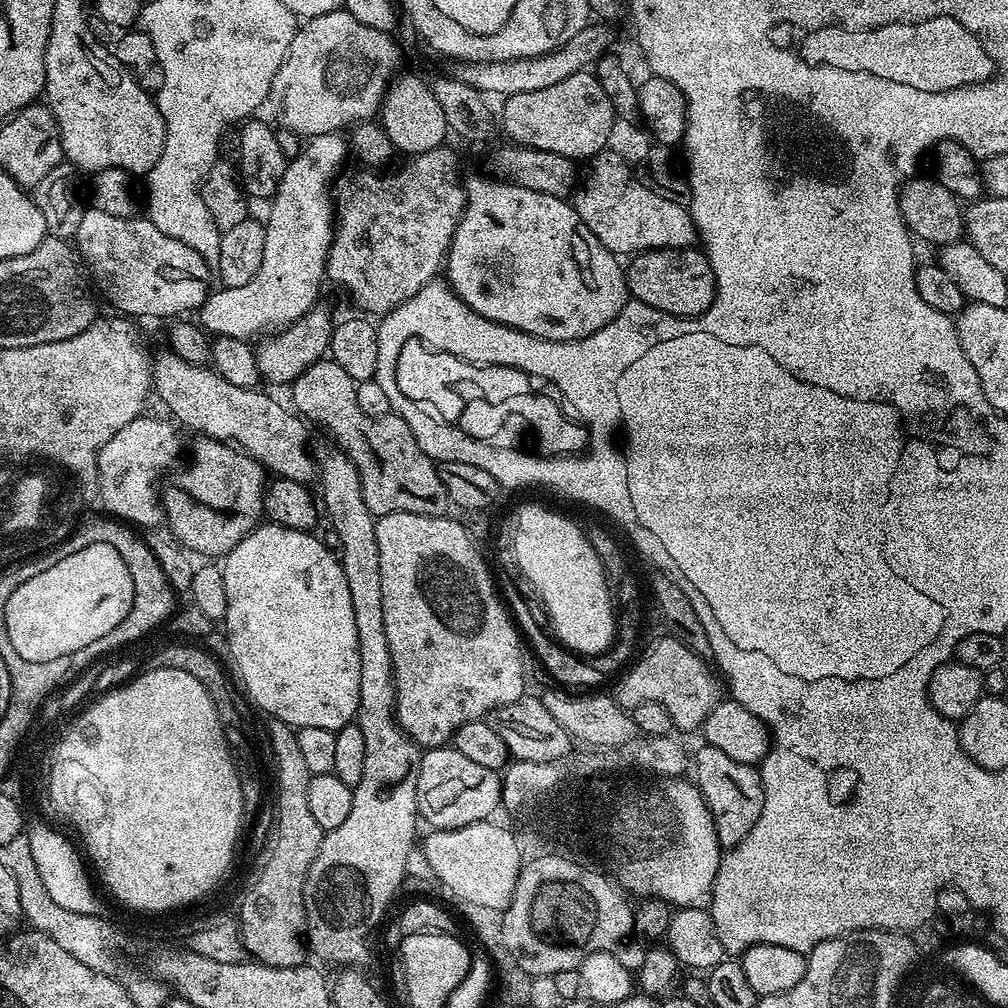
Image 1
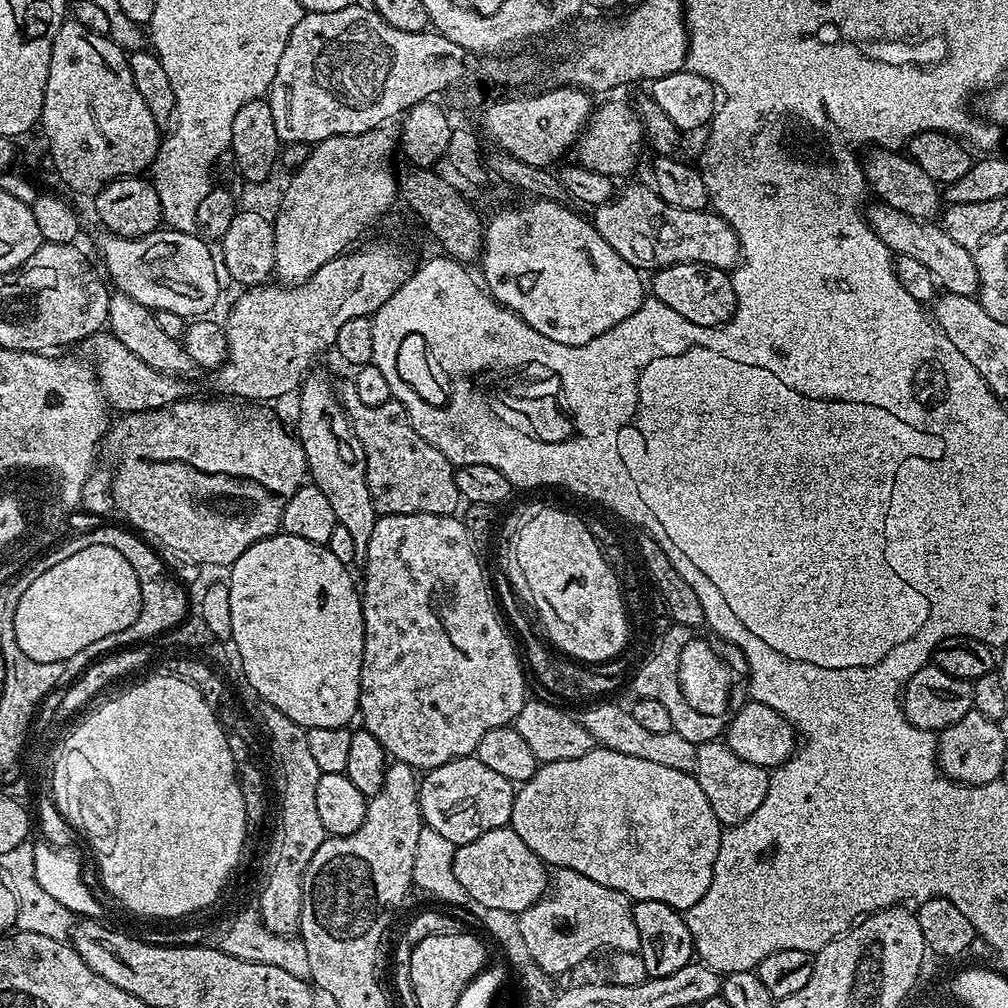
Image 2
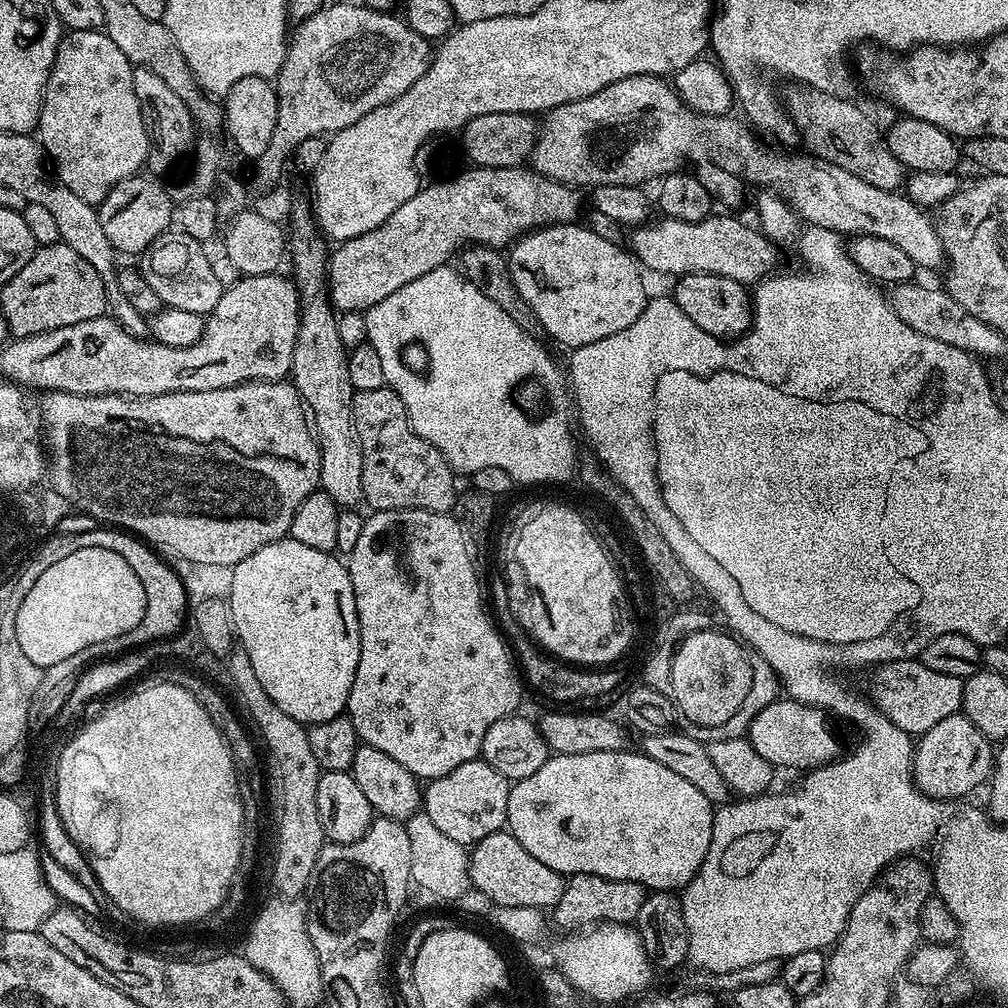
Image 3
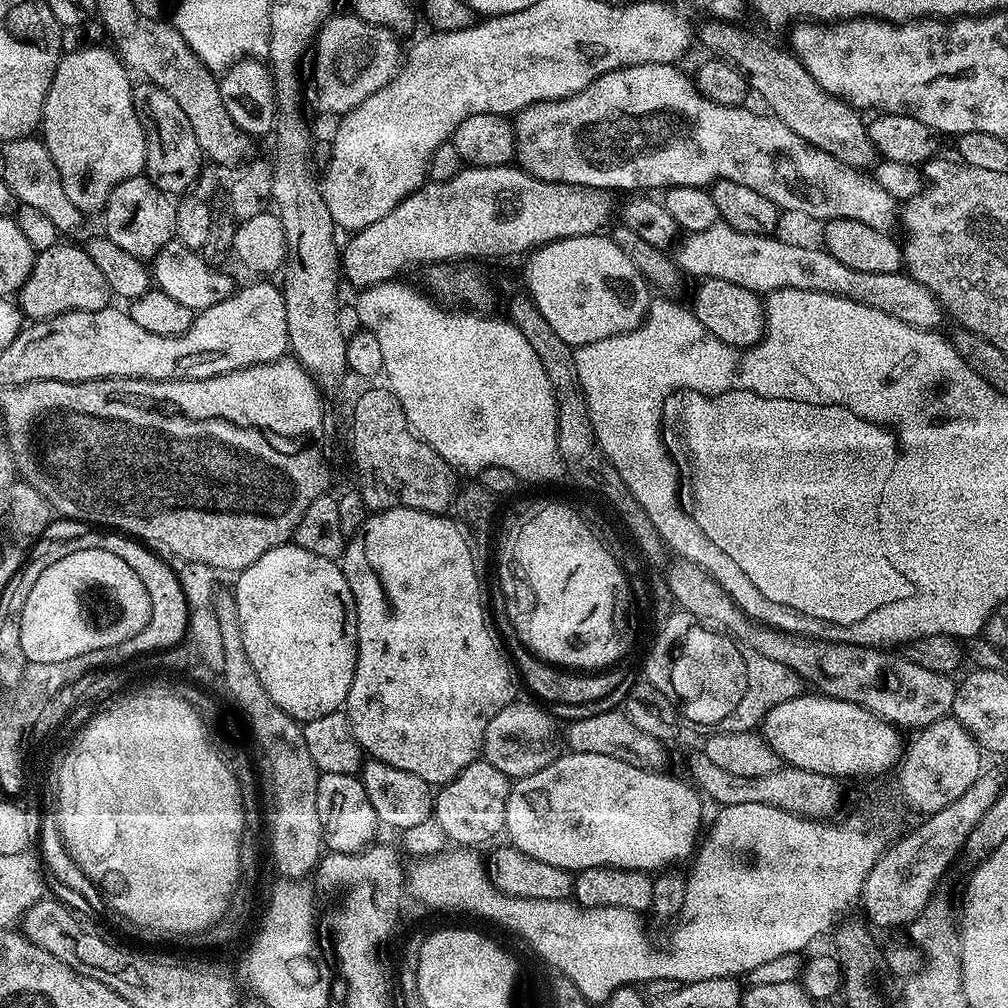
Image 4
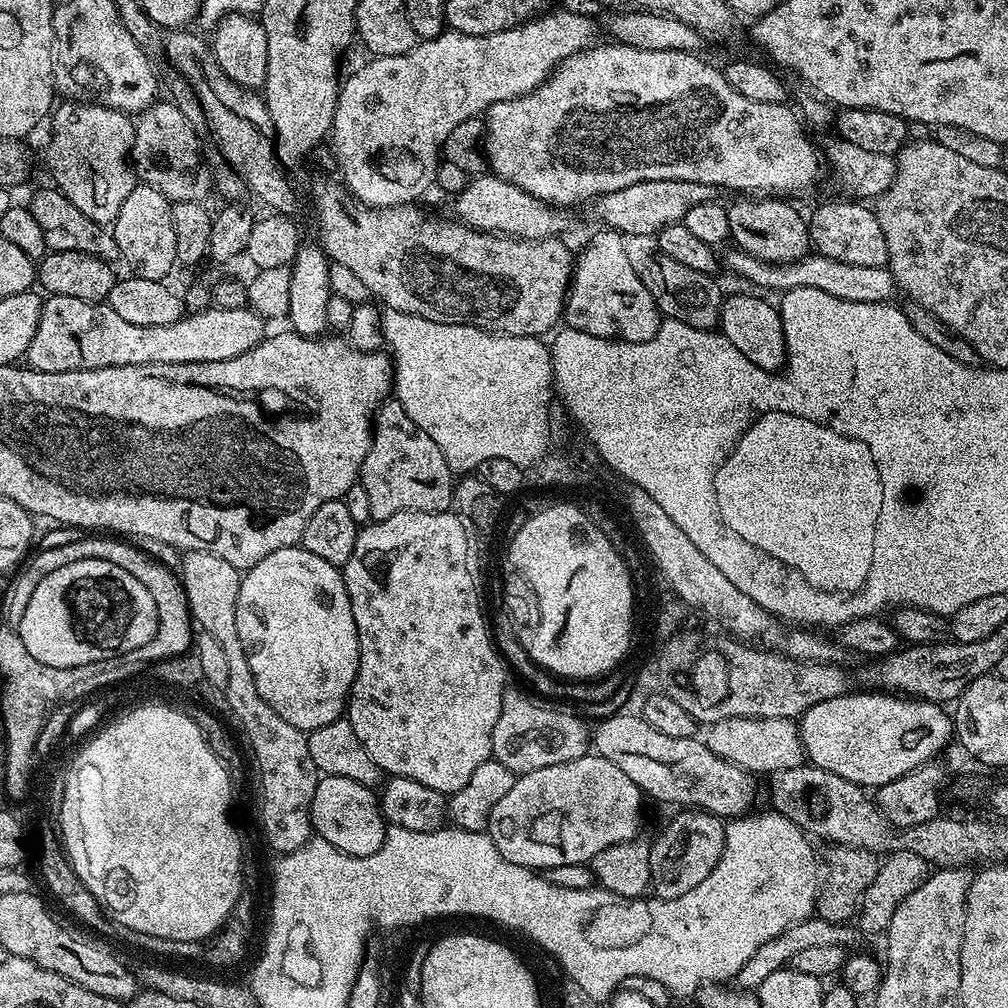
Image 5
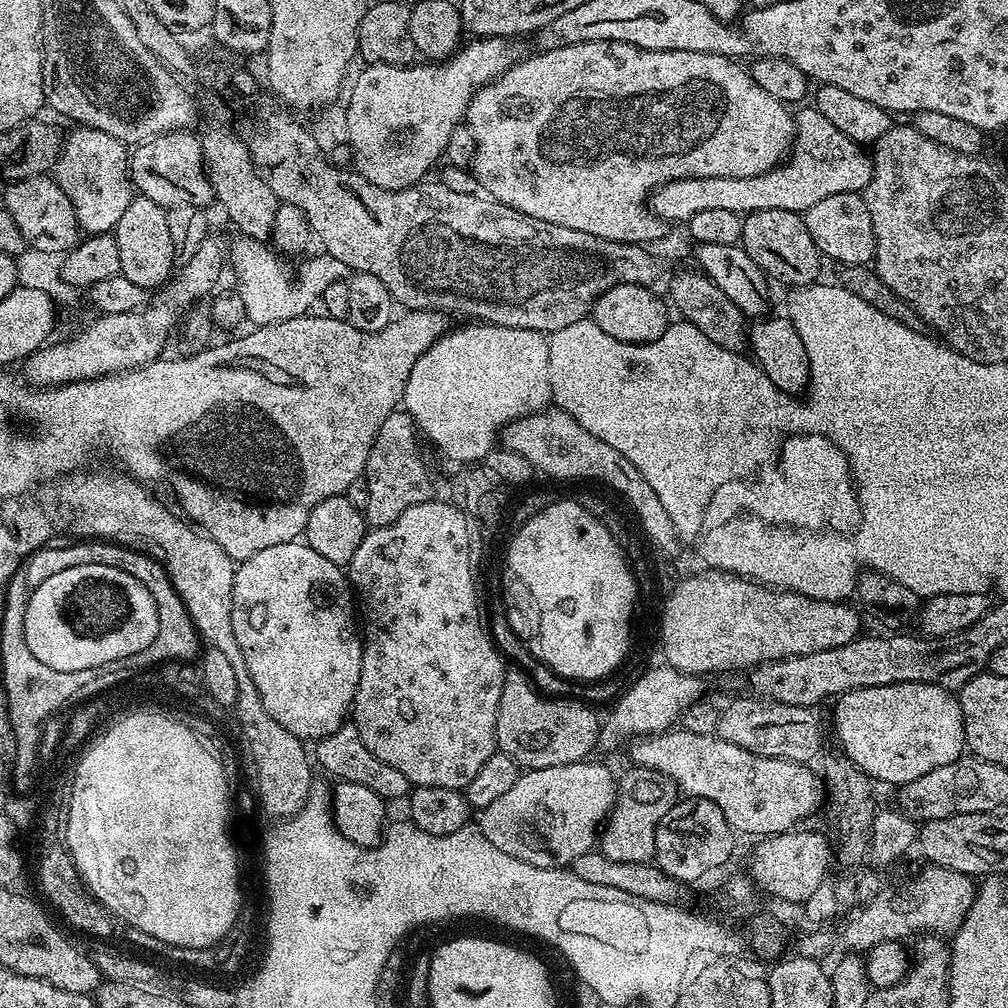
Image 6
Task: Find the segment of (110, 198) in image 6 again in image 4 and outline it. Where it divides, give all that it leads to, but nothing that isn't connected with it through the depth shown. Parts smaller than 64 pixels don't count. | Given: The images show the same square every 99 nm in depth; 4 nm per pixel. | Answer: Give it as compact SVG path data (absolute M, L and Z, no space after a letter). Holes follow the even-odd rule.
M80 48L77 52L65 51L61 55L46 94L39 126L44 144L50 150L50 158L54 158L54 166L58 166L62 190L66 190L70 202L74 202L84 214L103 213L114 186L126 182L126 178L141 175L146 158L146 138L132 101L133 77L119 55L108 48Z

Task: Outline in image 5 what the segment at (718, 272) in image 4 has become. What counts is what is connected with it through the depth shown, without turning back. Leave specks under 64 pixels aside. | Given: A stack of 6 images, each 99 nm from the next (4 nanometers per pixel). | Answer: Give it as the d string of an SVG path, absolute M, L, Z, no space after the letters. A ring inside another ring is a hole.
M732 250L728 256L728 268L742 279L760 288L769 288L775 294L783 294L792 288L813 288L826 290L826 294L834 294L834 298L846 304L886 304L898 296L896 279L887 266L850 266L850 262L834 262L834 258L819 254L809 254L789 264L771 264L746 252Z

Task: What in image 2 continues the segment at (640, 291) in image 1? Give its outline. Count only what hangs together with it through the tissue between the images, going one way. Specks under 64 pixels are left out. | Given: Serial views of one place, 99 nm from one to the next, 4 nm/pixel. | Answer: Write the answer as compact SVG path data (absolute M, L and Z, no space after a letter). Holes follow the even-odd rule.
M682 262L674 266L657 268L651 273L650 292L658 302L664 302L675 313L682 314L686 322L698 326L719 328L736 313L736 295L732 277L723 268L706 266L698 262Z

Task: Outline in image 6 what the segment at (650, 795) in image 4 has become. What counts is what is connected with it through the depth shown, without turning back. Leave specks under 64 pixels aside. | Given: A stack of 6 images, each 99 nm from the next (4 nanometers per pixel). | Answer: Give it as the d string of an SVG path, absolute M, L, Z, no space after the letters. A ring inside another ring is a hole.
M579 760L577 764L525 771L502 798L479 813L480 833L502 854L539 868L568 868L574 858L593 851L598 833L616 801L617 777L604 764Z

